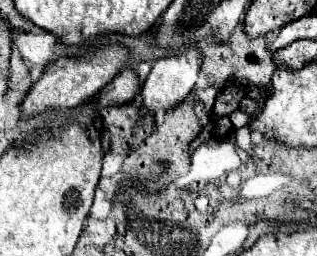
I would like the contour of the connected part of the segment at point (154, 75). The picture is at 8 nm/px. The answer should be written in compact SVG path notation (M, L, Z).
M187 47L177 55L157 59L143 83L143 107L151 113L171 109L181 103L195 87L201 65L201 51Z

